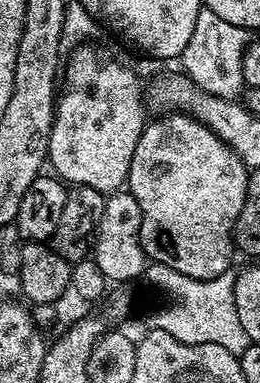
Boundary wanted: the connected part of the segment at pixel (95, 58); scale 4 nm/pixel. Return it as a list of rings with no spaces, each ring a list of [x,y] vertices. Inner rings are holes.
[[[82,44],[73,52],[70,67],[65,67],[64,82],[71,90],[63,89],[54,107],[54,123],[50,133],[50,149],[48,166],[55,175],[70,186],[87,186],[96,188],[96,192],[107,196],[121,191],[127,185],[132,164],[132,152],[136,152],[136,144],[142,131],[148,125],[148,117],[142,111],[144,102],[144,86],[142,82],[126,66],[118,62],[109,62],[101,58],[90,44]]]

